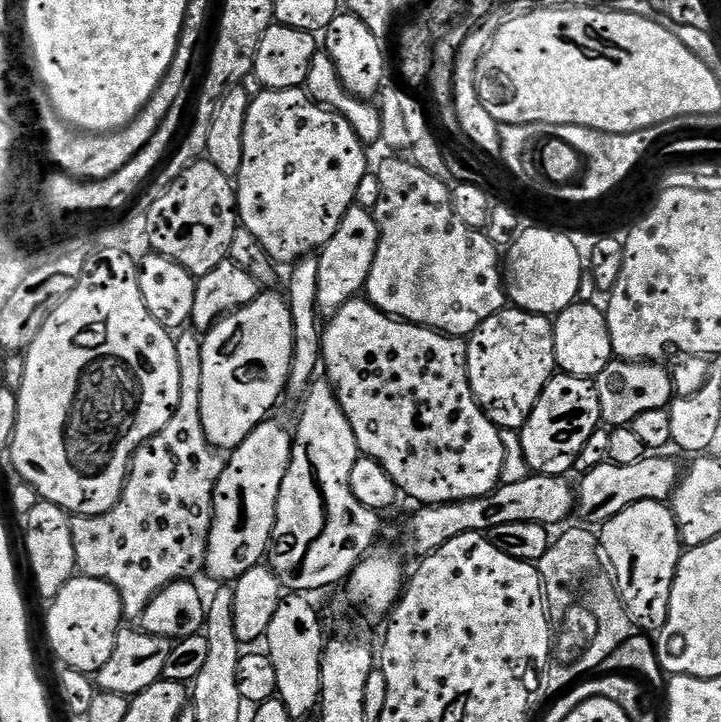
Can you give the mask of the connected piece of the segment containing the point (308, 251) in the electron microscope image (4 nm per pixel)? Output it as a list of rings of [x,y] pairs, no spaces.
[[[304,88],[260,90],[257,93],[252,96],[250,110],[246,110],[246,130],[242,134],[242,166],[234,177],[236,210],[239,223],[246,230],[250,230],[250,234],[254,234],[254,238],[258,238],[258,242],[262,242],[262,250],[266,250],[268,259],[280,266],[283,264],[291,266],[304,256],[319,253],[320,249],[326,246],[326,242],[330,242],[330,238],[334,238],[334,230],[338,230],[338,225],[342,223],[346,210],[350,210],[355,205],[358,186],[362,183],[362,178],[369,175],[368,156],[364,153],[367,152],[366,146],[358,138],[358,134],[354,134],[350,122],[346,122],[346,118],[342,118],[336,112],[331,112],[329,108],[315,104]]]

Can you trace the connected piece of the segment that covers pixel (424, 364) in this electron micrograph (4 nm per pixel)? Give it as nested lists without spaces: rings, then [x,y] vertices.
[[[366,298],[347,300],[338,311],[327,317],[320,334],[320,354],[322,357],[322,372],[329,384],[336,391],[338,402],[350,422],[350,430],[354,430],[354,438],[358,442],[361,453],[370,457],[386,474],[390,474],[392,481],[405,497],[409,496],[420,506],[429,504],[454,504],[463,500],[473,500],[489,496],[493,490],[500,487],[502,474],[502,438],[500,429],[478,406],[474,394],[470,390],[468,381],[468,342],[459,336],[445,336],[432,328],[423,328],[417,324],[407,324],[404,320],[394,320],[375,308]]]

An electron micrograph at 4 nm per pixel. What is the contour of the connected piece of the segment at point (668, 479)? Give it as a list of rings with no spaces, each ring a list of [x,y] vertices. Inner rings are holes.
[[[664,454],[645,455],[643,460],[634,462],[631,466],[618,466],[611,462],[599,464],[594,470],[579,477],[580,488],[578,484],[575,489],[575,515],[580,515],[584,519],[581,521],[589,525],[599,526],[614,518],[614,514],[626,510],[626,506],[634,506],[634,502],[667,501],[676,491],[681,475],[682,468],[674,461],[667,460]]]

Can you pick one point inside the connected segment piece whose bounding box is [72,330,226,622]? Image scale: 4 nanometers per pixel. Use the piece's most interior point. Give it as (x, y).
(158, 532)

